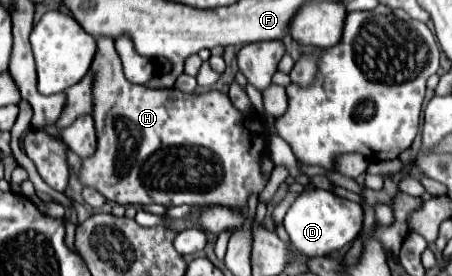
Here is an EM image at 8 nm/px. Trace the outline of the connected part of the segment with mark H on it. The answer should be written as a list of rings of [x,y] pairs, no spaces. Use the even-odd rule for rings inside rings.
[[[99,37],[97,39],[97,53],[95,59],[91,63],[91,73],[93,73],[93,121],[95,121],[95,131],[97,131],[97,149],[91,157],[85,157],[81,161],[81,169],[77,173],[77,179],[81,185],[91,187],[95,191],[99,191],[107,201],[115,201],[121,205],[145,205],[145,203],[159,203],[163,207],[171,207],[171,205],[231,205],[231,207],[243,207],[247,203],[247,195],[249,193],[261,193],[267,177],[261,175],[259,169],[259,159],[267,147],[267,129],[265,123],[261,119],[249,119],[243,113],[239,113],[227,95],[219,93],[219,91],[209,91],[209,93],[183,93],[179,89],[149,89],[143,85],[133,85],[125,79],[123,75],[123,65],[121,59],[115,51],[113,39],[111,37]]]

